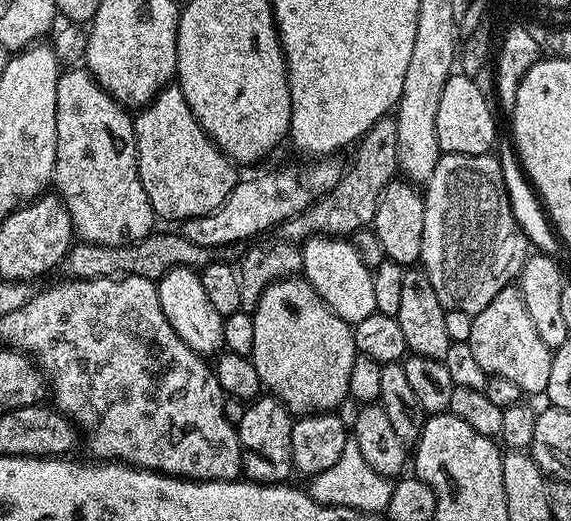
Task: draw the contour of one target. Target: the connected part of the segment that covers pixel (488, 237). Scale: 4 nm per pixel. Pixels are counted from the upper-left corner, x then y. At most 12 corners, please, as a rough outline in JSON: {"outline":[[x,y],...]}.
{"outline":[[439,155],[420,267],[475,316],[532,245],[497,155]]}

